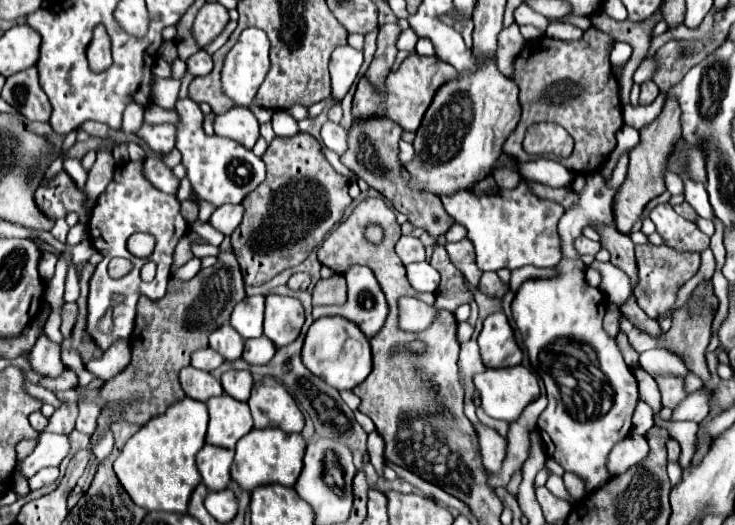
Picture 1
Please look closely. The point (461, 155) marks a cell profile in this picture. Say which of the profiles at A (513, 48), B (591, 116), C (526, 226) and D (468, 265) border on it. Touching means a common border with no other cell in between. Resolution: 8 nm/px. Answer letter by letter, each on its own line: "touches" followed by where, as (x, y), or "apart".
A: touches (501, 71)
B: touches (520, 114)
C: touches (455, 192)
D: apart

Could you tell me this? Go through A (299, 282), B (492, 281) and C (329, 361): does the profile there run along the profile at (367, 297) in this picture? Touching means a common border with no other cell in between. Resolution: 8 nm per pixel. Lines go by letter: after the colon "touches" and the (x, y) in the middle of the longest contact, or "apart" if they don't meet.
A: apart
B: apart
C: touches (347, 319)

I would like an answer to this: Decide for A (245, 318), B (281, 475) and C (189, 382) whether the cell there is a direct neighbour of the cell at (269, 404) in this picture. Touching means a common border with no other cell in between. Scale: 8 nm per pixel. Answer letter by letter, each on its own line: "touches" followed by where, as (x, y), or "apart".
A: apart
B: touches (278, 428)
C: apart

